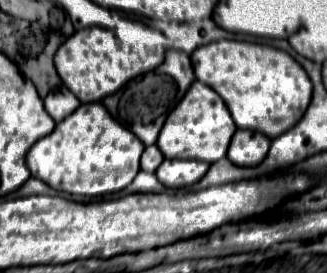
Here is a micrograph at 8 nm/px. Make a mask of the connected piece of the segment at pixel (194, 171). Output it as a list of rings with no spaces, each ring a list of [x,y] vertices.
[[[164,160],[160,168],[156,170],[156,176],[162,184],[178,188],[178,186],[192,186],[196,184],[206,172],[210,164],[208,162],[196,162],[196,160]]]

